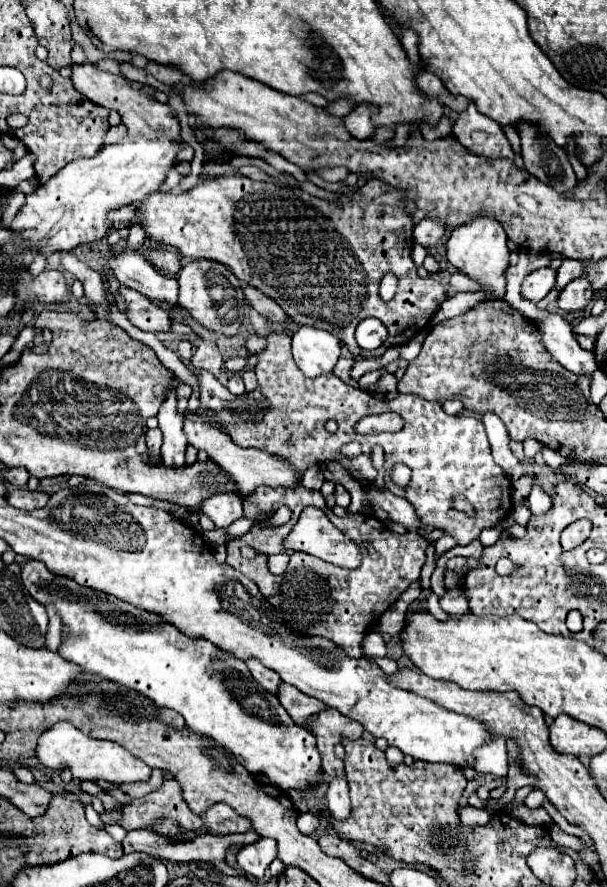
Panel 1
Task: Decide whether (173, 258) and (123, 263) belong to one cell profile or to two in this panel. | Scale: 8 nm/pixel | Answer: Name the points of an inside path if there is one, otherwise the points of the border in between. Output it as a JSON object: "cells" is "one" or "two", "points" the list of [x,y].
{"cells":"two","points":[[144,253],[146,261],[149,261],[150,265],[153,265],[159,272],[176,277]]}

